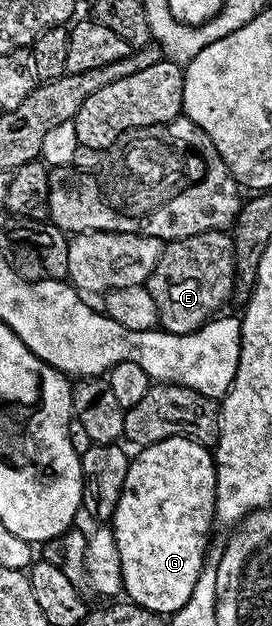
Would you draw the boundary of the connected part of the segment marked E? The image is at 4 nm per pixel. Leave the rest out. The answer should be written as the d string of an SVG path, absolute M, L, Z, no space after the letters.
M225 230L200 232L192 237L184 237L183 240L167 242L162 248L161 261L156 265L156 269L152 269L144 284L148 293L152 293L152 301L156 301L161 330L170 331L173 335L191 335L210 322L229 301L230 294L234 291L234 275L236 276L237 271L234 240Z

